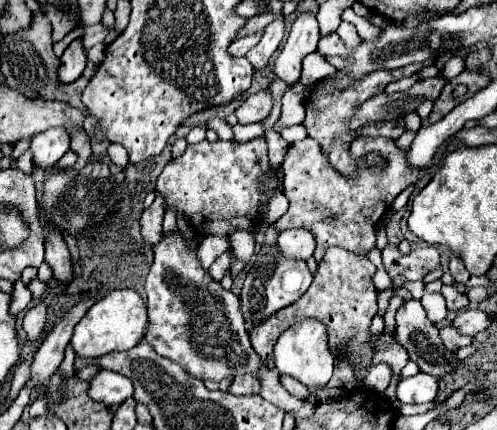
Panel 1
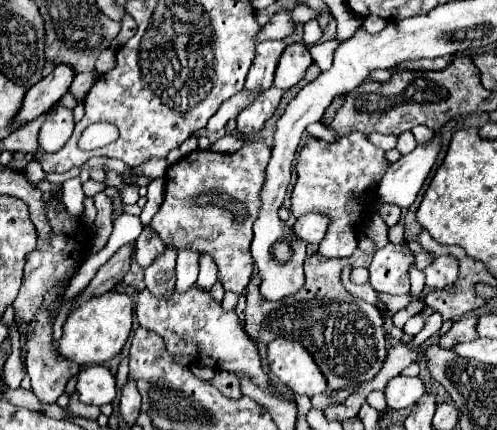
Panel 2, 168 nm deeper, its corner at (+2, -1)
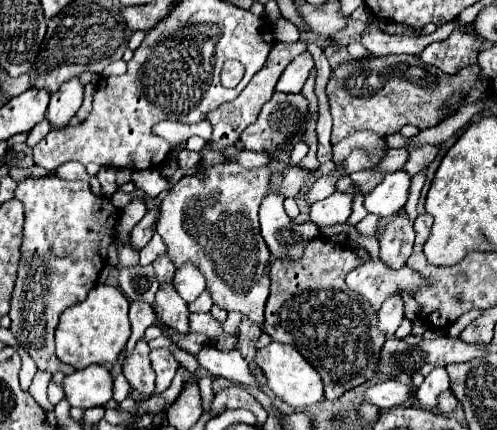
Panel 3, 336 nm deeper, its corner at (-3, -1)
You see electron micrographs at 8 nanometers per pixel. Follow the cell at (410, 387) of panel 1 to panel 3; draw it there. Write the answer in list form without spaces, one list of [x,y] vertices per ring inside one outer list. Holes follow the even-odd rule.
[[[384,380],[384,382],[378,382],[378,384],[370,386],[370,388],[366,388],[362,398],[364,398],[366,404],[374,404],[380,410],[388,410],[392,406],[406,404],[412,398],[412,394],[410,394],[408,386],[404,386],[402,382]]]

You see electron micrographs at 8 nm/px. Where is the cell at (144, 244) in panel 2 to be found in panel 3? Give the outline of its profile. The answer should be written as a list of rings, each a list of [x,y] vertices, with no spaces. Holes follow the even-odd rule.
[[[160,256],[152,266],[156,270],[156,276],[158,276],[158,282],[160,284],[166,284],[166,282],[170,282],[174,278],[176,268],[174,268],[174,264],[170,264],[170,258],[168,256]]]

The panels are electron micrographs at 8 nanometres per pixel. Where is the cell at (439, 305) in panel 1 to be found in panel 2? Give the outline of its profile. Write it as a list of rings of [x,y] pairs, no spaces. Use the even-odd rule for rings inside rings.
[[[419,312],[419,314],[415,314],[415,316],[411,316],[411,318],[407,320],[407,324],[403,326],[403,332],[409,334],[409,336],[415,336],[415,334],[419,334],[419,332],[423,330],[425,322],[427,322],[427,316]]]

